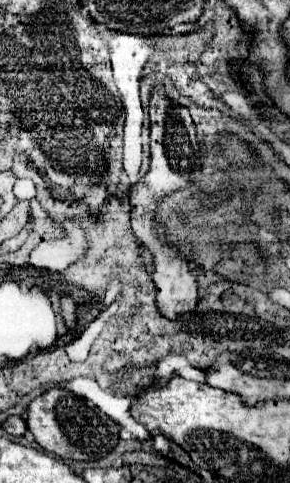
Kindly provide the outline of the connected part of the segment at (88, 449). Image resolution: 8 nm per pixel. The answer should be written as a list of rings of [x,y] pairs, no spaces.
[[[51,389],[33,399],[27,409],[27,429],[35,435],[35,441],[45,451],[55,453],[61,459],[97,461],[111,453],[119,443],[117,423],[101,413],[91,401],[67,389]]]

